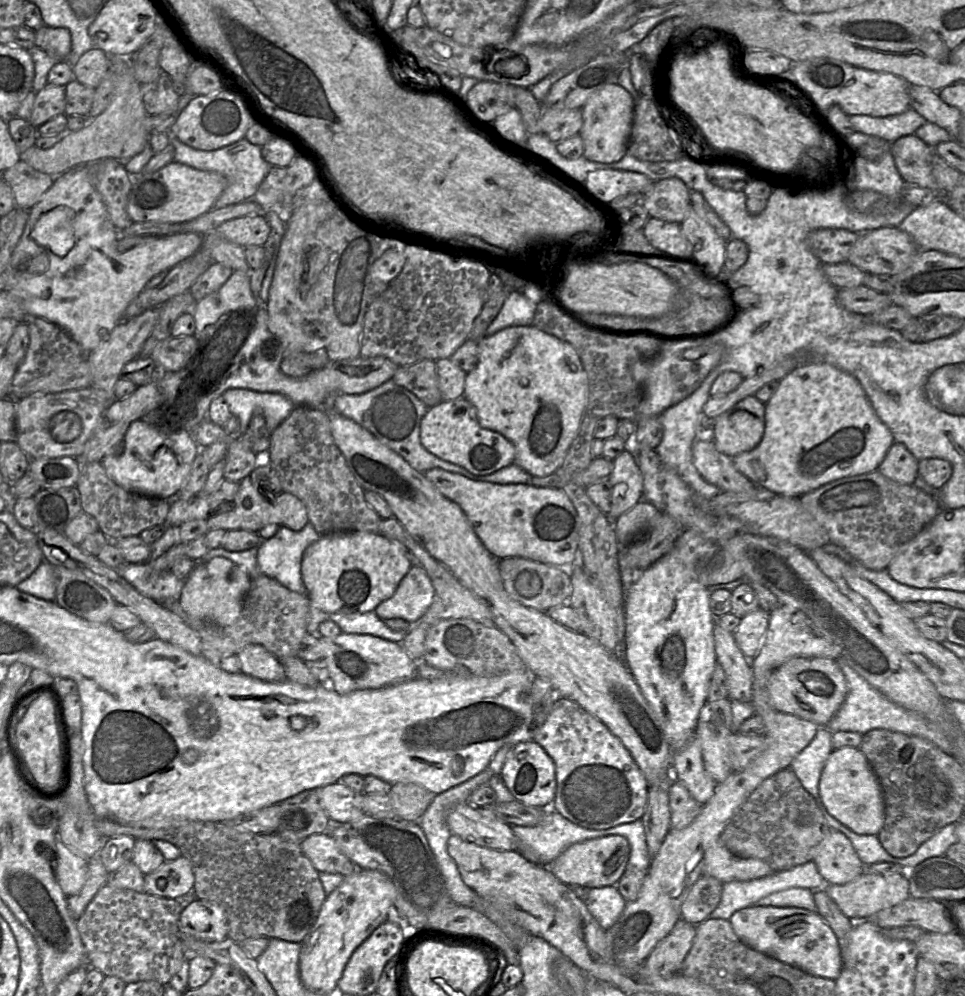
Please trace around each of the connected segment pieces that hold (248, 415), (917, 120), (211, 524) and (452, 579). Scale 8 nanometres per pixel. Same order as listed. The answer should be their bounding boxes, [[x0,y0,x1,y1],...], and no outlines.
[[223,388,296,434],[852,109,927,143],[206,476,309,532],[379,517,494,625]]

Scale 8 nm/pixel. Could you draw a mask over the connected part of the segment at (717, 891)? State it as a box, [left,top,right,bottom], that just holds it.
[681,875,722,925]

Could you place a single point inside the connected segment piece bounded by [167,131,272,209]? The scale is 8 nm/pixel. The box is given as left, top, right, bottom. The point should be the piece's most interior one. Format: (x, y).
(242, 164)

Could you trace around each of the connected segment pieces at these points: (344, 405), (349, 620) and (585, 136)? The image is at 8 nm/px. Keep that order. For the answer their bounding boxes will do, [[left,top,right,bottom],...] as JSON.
[[330,380,533,484],[330,611,409,643],[579,84,635,163]]

